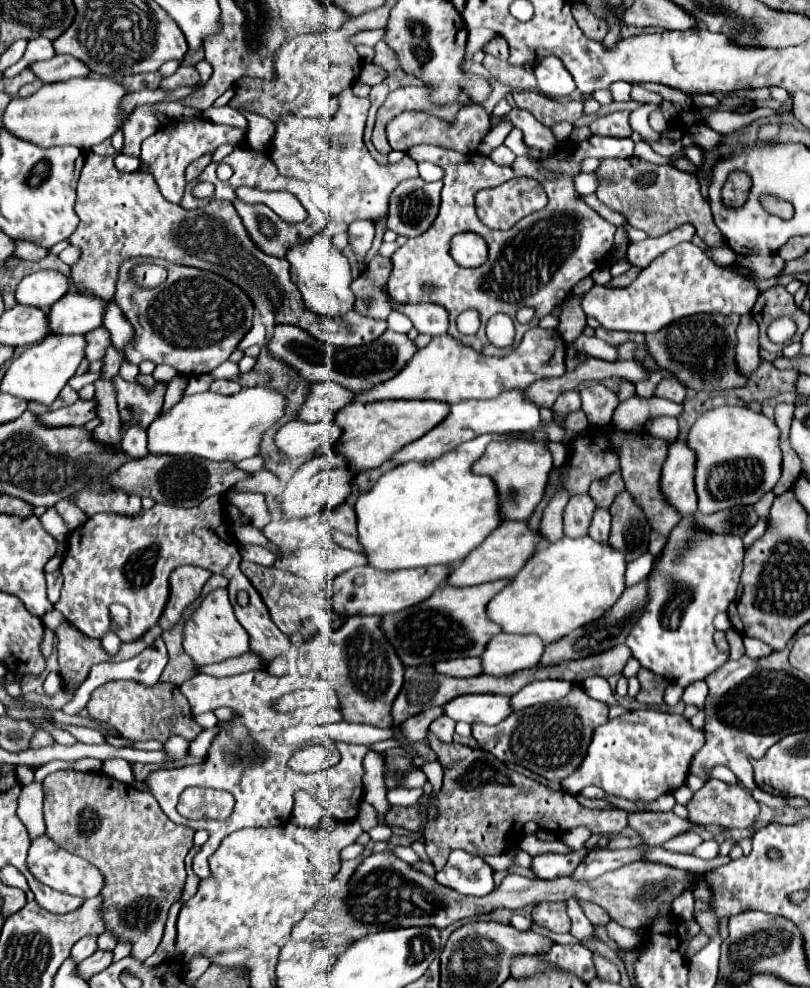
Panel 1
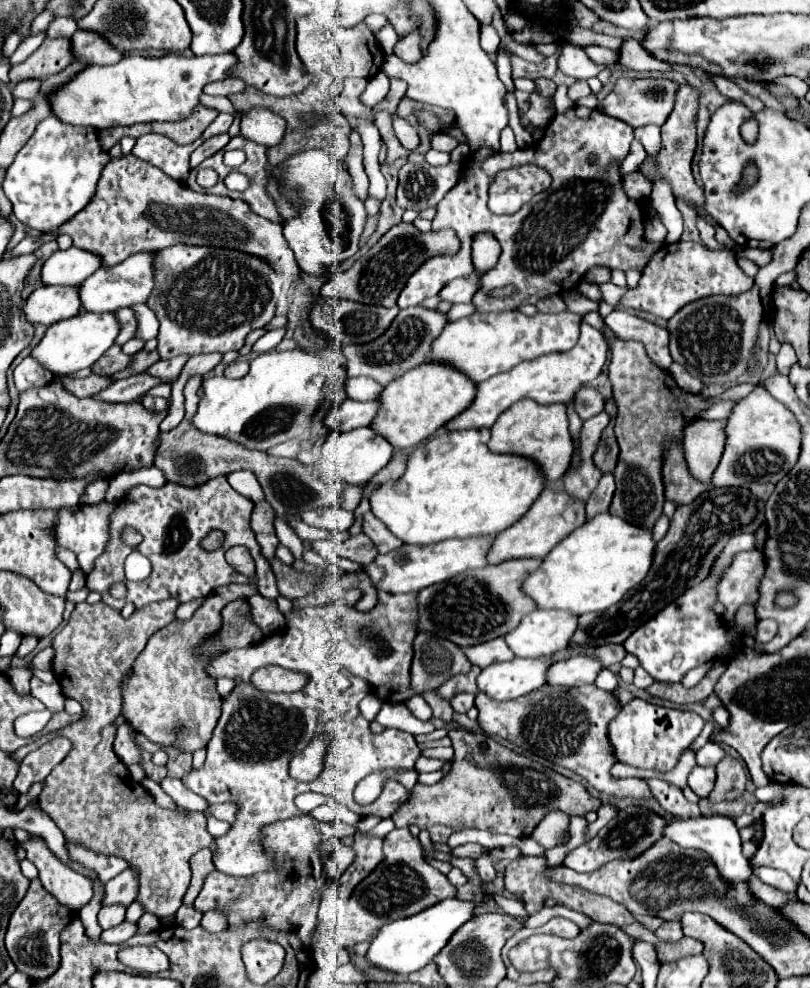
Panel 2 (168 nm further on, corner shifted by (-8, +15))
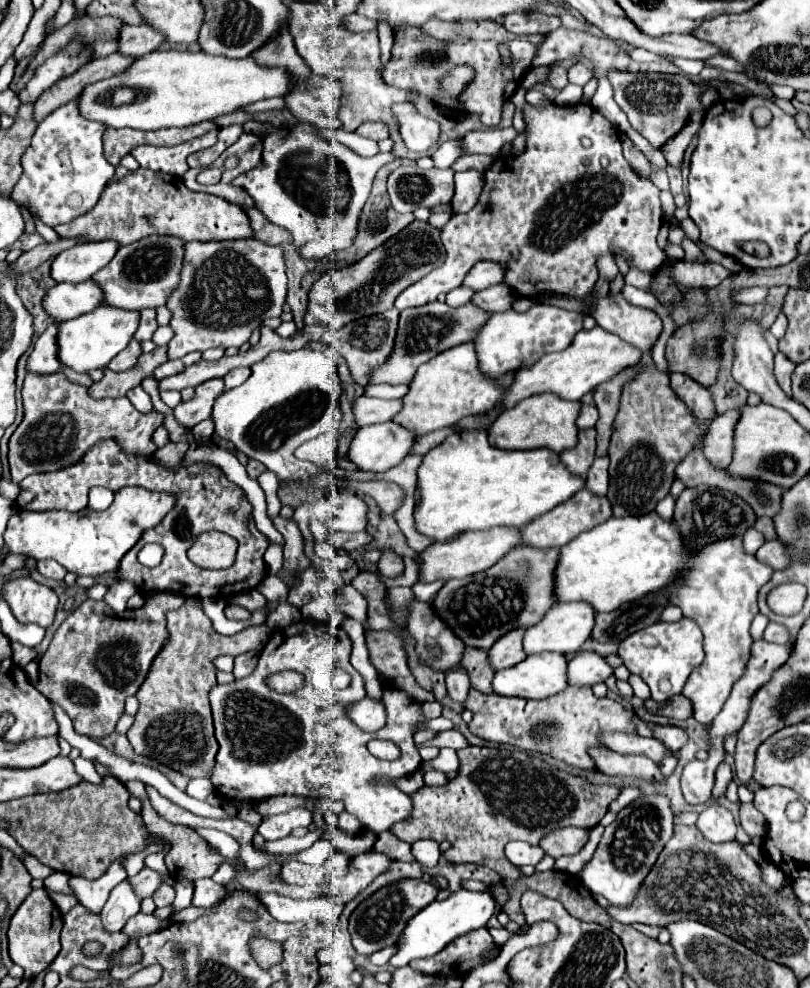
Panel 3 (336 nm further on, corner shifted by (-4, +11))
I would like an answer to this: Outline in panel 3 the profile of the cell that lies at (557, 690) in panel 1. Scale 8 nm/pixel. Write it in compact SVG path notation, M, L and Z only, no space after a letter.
M577 652L567 662L567 682L571 686L593 686L605 682L613 674L613 668L597 652Z

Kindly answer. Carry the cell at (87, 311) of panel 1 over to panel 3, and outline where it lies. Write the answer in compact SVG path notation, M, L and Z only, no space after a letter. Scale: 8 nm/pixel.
M151 236L129 246L119 248L111 264L101 268L93 280L103 292L103 304L123 310L143 310L159 308L165 304L165 298L173 292L179 282L179 270L183 262L183 242L173 236Z

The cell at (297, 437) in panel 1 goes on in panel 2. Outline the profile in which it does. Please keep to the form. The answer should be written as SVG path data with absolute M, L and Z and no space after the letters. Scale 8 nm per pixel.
M345 400L337 410L327 414L325 424L339 432L355 430L359 426L369 426L379 410L379 402L357 402Z

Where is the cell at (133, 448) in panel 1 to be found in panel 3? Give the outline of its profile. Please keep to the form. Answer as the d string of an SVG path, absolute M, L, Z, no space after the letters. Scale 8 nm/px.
M135 386L127 392L127 398L131 400L131 404L139 410L139 412L153 412L153 402L151 402L151 396L141 388L141 386Z

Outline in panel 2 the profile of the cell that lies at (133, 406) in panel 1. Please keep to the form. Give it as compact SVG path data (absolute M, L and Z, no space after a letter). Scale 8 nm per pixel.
M175 356L175 358L171 358L171 360L159 360L159 362L155 362L155 364L147 370L147 374L159 376L159 378L163 378L163 380L173 380L175 376L181 374L181 370L183 370L183 366L185 366L187 360L189 360L189 356Z

